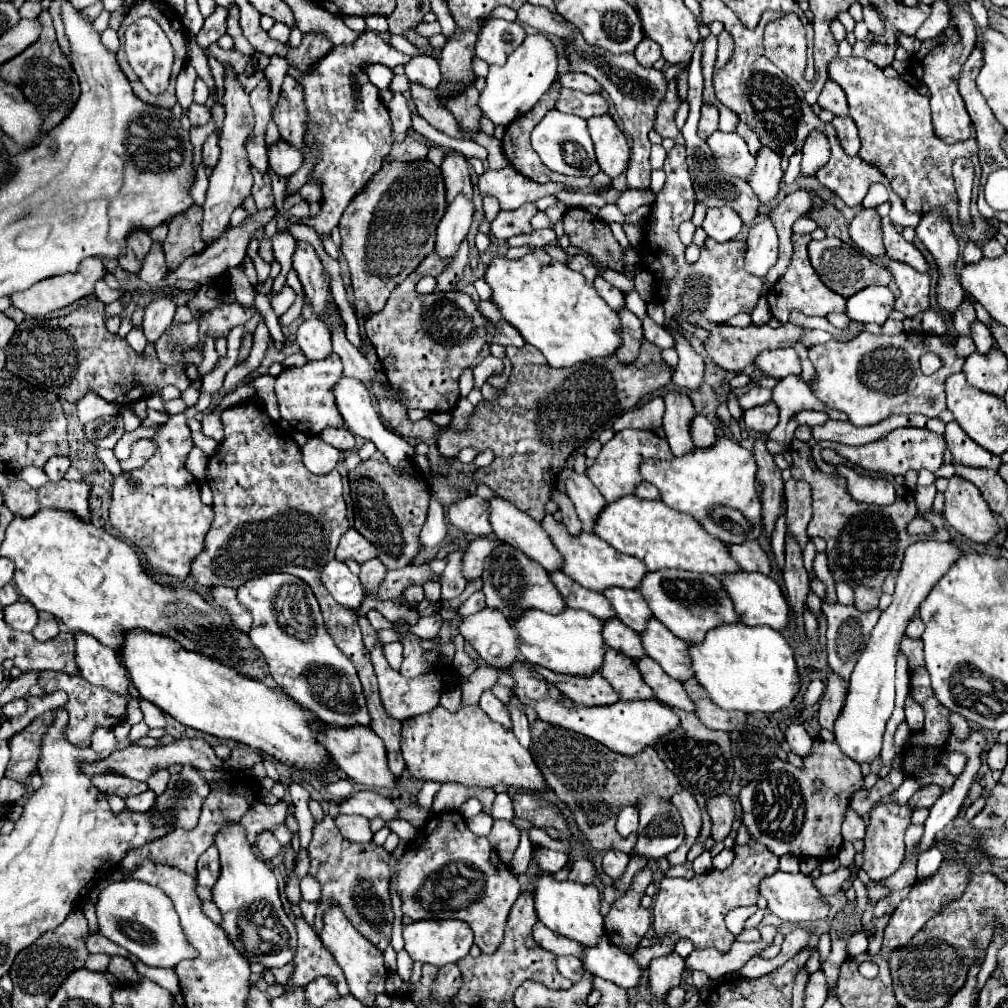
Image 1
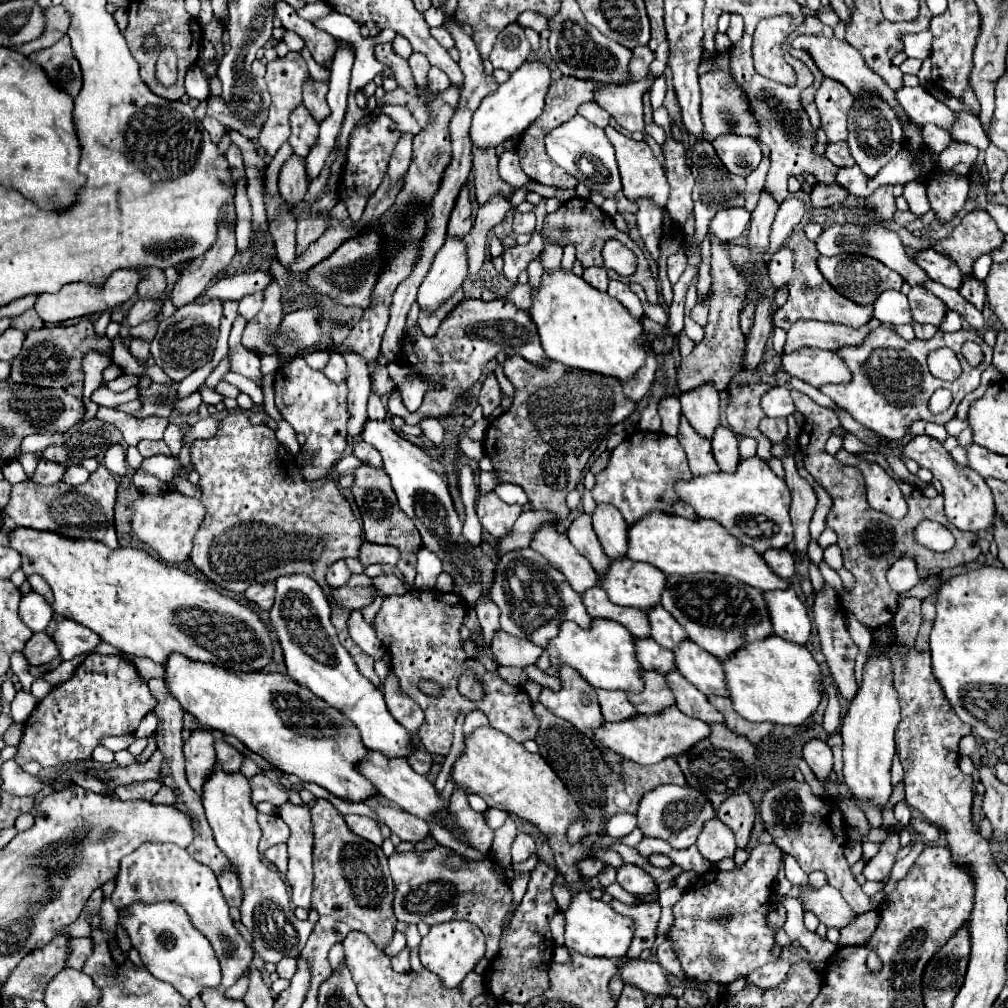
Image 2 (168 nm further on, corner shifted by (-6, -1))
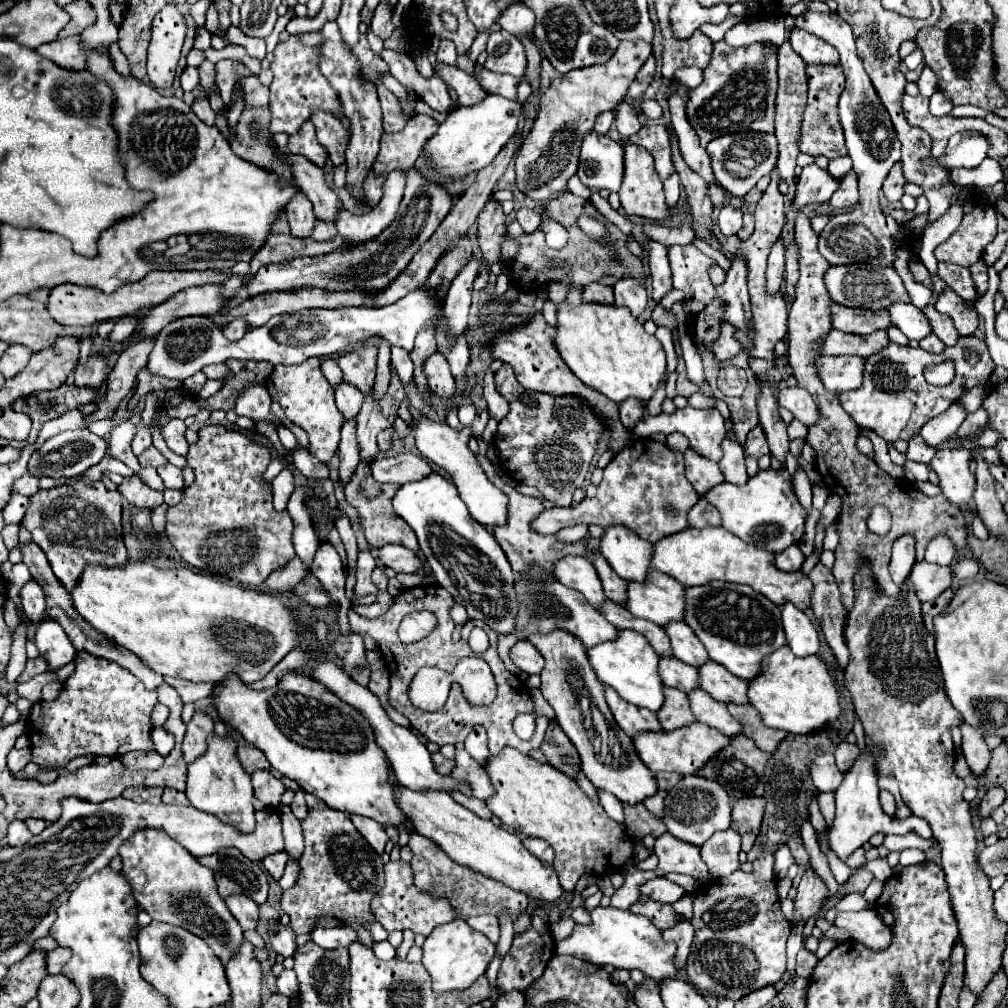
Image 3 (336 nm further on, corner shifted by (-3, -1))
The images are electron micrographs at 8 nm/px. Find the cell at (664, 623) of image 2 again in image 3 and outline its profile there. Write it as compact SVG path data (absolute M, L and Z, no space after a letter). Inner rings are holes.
M669 621L669 625L665 625L663 629L671 641L673 655L683 663L699 667L709 659L701 641L693 635L693 631L683 621Z

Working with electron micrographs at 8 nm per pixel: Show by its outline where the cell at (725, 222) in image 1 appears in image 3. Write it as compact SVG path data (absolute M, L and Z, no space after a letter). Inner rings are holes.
M725 205L721 211L719 211L719 217L717 217L717 223L719 223L719 229L723 235L735 235L741 227L743 227L743 221L741 221L741 211L733 205Z

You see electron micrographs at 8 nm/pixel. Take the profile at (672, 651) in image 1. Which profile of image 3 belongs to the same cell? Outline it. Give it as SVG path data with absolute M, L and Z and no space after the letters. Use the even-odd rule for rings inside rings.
M707 661L699 671L699 687L705 689L713 699L723 703L747 703L747 683L733 673L729 673L723 665L715 661Z

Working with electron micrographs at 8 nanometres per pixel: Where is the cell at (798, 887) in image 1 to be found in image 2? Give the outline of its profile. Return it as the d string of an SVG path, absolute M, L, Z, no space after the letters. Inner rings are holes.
M824 885L822 889L802 887L802 903L824 923L826 927L842 929L856 919L856 913L848 907L838 889Z

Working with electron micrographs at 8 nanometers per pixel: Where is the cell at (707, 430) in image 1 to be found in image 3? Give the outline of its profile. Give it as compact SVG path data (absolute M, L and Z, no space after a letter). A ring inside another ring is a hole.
M725 439L721 443L721 449L723 449L723 459L719 461L719 469L725 477L725 481L729 483L735 483L735 485L743 485L749 475L745 471L745 453L743 453L743 447L731 439Z

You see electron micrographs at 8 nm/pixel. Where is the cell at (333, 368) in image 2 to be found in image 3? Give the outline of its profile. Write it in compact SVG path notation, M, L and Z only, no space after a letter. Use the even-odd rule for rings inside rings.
M341 381L335 387L335 401L339 411L345 415L345 419L357 417L359 409L361 409L361 401L363 401L363 393L357 393L357 389L353 389L353 385L349 385L347 381Z

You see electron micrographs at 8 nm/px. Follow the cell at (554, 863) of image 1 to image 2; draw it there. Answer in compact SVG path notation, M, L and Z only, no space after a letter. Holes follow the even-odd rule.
M588 857L584 863L580 863L580 873L588 875L588 877L596 877L598 873L602 873L606 869L606 863L600 859L592 859Z

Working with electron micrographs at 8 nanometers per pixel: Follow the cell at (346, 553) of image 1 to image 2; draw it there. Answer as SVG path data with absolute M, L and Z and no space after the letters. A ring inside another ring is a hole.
M364 541L362 551L360 551L360 561L364 565L380 563L380 565L396 567L398 559L400 559L400 551L396 547L392 547L392 545L376 545L376 543Z

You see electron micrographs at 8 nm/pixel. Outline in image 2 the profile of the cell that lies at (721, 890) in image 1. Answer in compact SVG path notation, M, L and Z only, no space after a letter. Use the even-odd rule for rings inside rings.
M758 843L742 867L736 867L734 871L712 869L684 891L682 899L672 907L676 921L667 937L672 937L682 971L688 979L728 985L754 969L776 961L776 957L772 957L776 929L772 929L766 919L780 861L782 851L774 843Z

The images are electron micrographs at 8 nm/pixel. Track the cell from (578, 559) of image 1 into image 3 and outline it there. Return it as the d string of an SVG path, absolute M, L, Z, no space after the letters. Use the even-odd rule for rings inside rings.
M649 571L645 583L627 581L625 609L657 625L683 619L683 585L661 571Z

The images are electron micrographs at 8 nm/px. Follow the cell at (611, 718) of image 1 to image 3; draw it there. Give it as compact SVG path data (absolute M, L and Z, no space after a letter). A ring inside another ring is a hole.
M703 723L683 725L675 731L661 731L661 733L639 733L633 737L633 745L637 749L637 755L641 761L653 771L675 771L681 775L693 775L709 757L713 757L719 749L729 745L729 737L719 733L717 729L711 729Z

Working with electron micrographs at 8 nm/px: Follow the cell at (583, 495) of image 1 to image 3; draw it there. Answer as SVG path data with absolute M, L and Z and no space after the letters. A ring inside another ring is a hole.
M609 525L599 539L601 553L613 571L625 581L645 581L651 559L651 543L637 537L631 529L621 525Z

